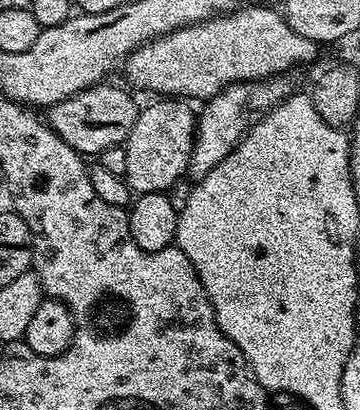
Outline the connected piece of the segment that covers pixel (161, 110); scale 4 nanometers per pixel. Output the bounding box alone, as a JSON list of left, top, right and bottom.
[124,98,196,194]

